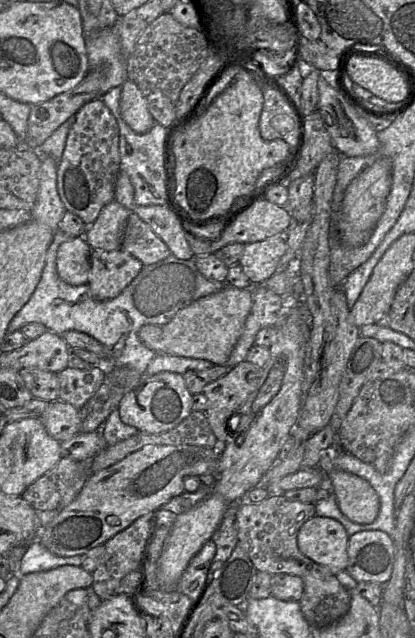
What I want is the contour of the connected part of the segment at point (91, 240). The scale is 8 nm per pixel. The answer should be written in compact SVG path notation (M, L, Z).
M117 201L104 207L97 220L88 227L85 239L93 250L112 251L121 248L131 211Z

